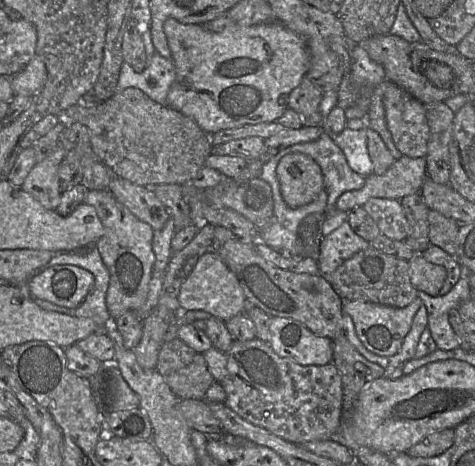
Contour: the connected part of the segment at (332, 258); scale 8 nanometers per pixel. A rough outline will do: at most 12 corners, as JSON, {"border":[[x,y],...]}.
{"border":[[345,221],[319,242],[319,275],[368,248]]}

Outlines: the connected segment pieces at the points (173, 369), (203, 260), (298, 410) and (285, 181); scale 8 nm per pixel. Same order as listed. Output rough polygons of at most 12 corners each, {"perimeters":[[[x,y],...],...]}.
{"perimeters":[[[177,337],[155,370],[180,399],[204,399],[215,381],[204,355]],[[216,252],[181,285],[182,310],[223,321],[245,313],[237,277]],[[236,341],[225,404],[295,444],[338,430],[334,364],[302,366]],[[287,154],[276,167],[284,202],[299,208],[324,190],[320,166]]]}

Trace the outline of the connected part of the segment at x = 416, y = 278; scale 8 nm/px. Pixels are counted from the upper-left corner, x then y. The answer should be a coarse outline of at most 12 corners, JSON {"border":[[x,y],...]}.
{"border":[[421,255],[410,260],[411,284],[438,296],[447,277],[445,267]]}

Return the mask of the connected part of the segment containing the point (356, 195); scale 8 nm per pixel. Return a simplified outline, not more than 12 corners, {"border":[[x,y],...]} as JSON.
{"border":[[402,156],[385,173],[365,177],[342,194],[349,212],[372,198],[401,200],[420,192],[425,158]]}

